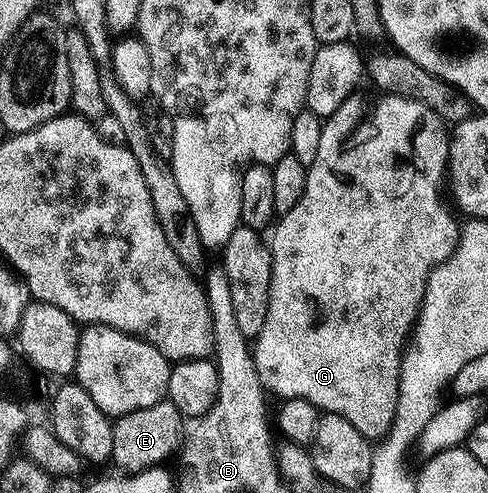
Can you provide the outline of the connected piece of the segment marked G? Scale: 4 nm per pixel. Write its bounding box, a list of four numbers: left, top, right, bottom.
[253,94,461,440]

